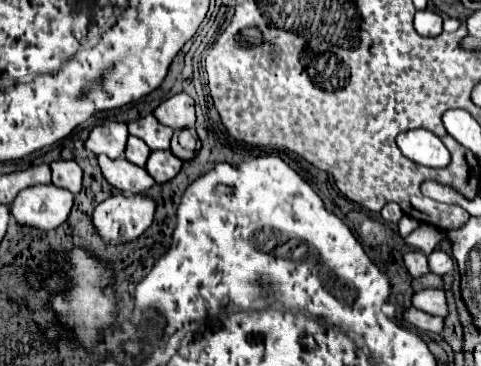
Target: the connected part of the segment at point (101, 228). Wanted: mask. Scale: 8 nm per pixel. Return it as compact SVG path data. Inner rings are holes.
M116 194L96 206L92 226L104 242L112 246L126 244L142 236L142 232L152 224L154 208L154 200L144 194Z

